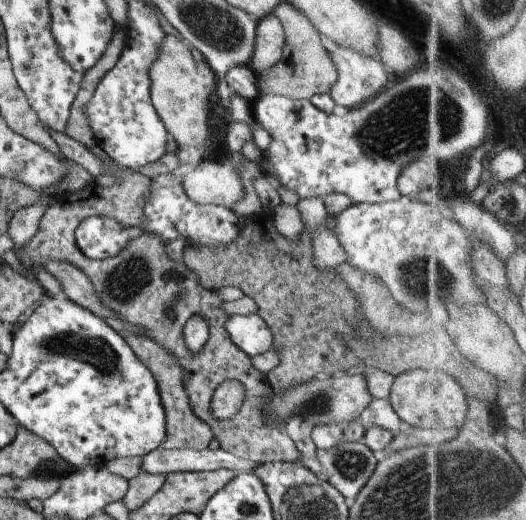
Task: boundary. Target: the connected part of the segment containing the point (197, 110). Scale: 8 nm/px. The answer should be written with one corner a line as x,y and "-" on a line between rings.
165,35
160,43
156,60
149,68
148,76
151,82
150,100
166,129
168,138
175,142
178,150
186,150
192,146
200,150
201,160
214,161
208,148
210,95
217,95
217,78
213,70
204,60
199,62
194,60
180,39

